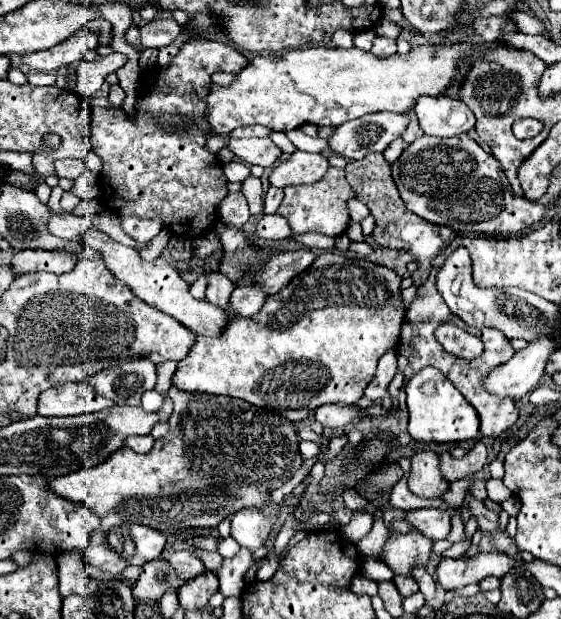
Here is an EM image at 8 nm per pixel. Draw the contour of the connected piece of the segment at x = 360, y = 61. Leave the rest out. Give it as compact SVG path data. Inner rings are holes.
M435 44L435 46L417 46L411 48L409 54L393 54L389 58L377 58L371 52L363 52L359 48L335 48L335 46L303 46L293 48L281 56L267 54L255 56L249 60L247 68L235 74L235 80L229 86L211 84L205 104L207 104L207 120L213 124L217 134L229 134L239 126L249 124L263 124L275 132L289 132L299 128L301 124L315 124L315 126L331 126L337 128L345 120L353 120L363 114L371 112L403 112L409 114L415 108L419 96L441 96L447 88L455 84L455 74L459 60L473 56L473 48L465 44Z

